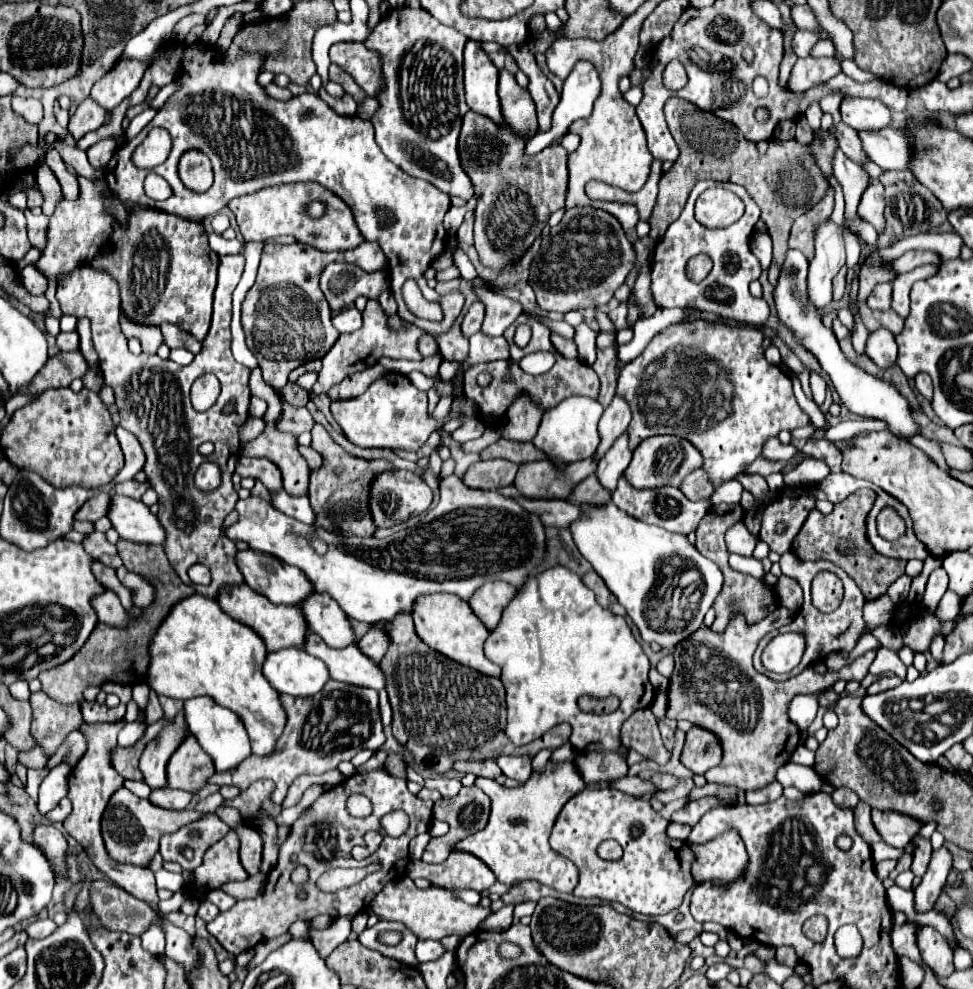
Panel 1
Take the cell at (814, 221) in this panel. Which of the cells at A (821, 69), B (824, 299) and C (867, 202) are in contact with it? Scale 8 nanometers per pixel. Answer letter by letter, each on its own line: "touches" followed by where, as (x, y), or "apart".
A: apart
B: touches (814, 239)
C: apart

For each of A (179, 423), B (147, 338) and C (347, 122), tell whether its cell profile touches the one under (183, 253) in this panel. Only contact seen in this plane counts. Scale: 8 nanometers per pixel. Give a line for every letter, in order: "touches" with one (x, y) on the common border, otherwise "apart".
A: touches (97, 271)
B: touches (135, 322)
C: touches (169, 212)

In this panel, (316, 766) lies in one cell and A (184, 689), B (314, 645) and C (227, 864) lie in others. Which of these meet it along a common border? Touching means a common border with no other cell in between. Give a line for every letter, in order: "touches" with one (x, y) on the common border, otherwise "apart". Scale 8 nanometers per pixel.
A: touches (281, 734)
B: touches (354, 685)
C: apart

